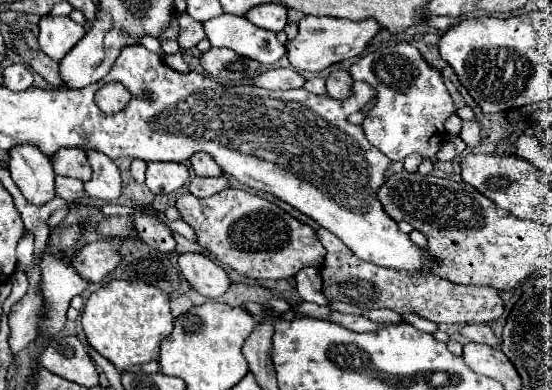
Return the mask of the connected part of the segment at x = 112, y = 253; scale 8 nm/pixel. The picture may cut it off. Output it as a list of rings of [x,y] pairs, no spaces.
[[[94,241],[76,253],[74,267],[90,283],[102,283],[104,277],[120,265],[120,261],[122,255],[108,241]]]

